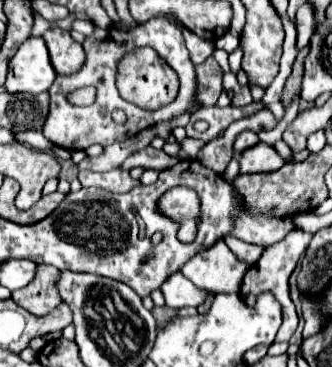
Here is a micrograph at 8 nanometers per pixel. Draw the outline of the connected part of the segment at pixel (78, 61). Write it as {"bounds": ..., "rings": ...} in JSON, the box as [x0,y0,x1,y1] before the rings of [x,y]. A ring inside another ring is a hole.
{"bounds":[43,28,85,76],"rings":[[[51,28],[43,34],[49,50],[49,58],[53,64],[53,70],[61,76],[69,76],[77,70],[81,70],[85,62],[85,50],[79,42],[75,42],[67,30]]]}

